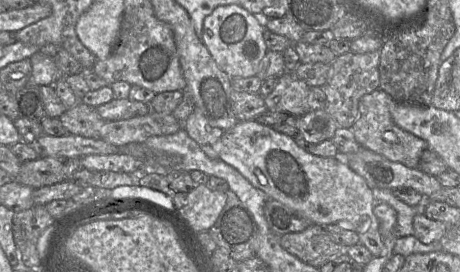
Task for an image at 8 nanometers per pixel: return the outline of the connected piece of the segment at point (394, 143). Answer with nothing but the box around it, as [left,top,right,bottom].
[351,88,428,168]

